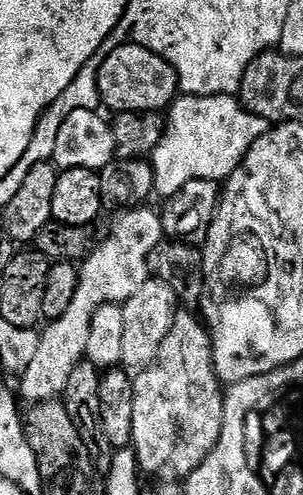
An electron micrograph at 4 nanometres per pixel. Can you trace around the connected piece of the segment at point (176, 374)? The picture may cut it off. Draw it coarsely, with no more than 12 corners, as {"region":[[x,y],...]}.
{"region":[[196,312],[174,315],[133,377],[144,474],[186,478],[225,402]]}

